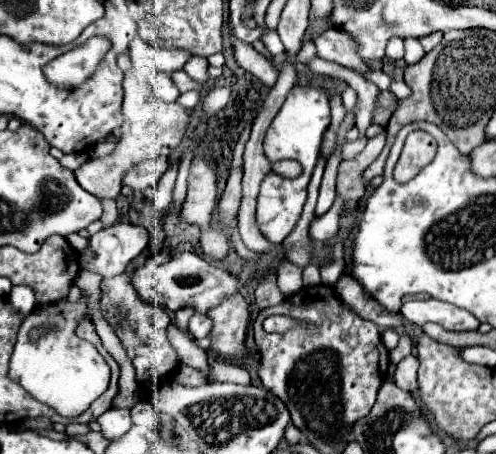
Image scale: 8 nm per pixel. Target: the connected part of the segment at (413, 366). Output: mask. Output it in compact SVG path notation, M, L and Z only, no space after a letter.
M407 356L397 364L395 382L401 390L417 392L417 368L419 368L419 362L415 356Z

